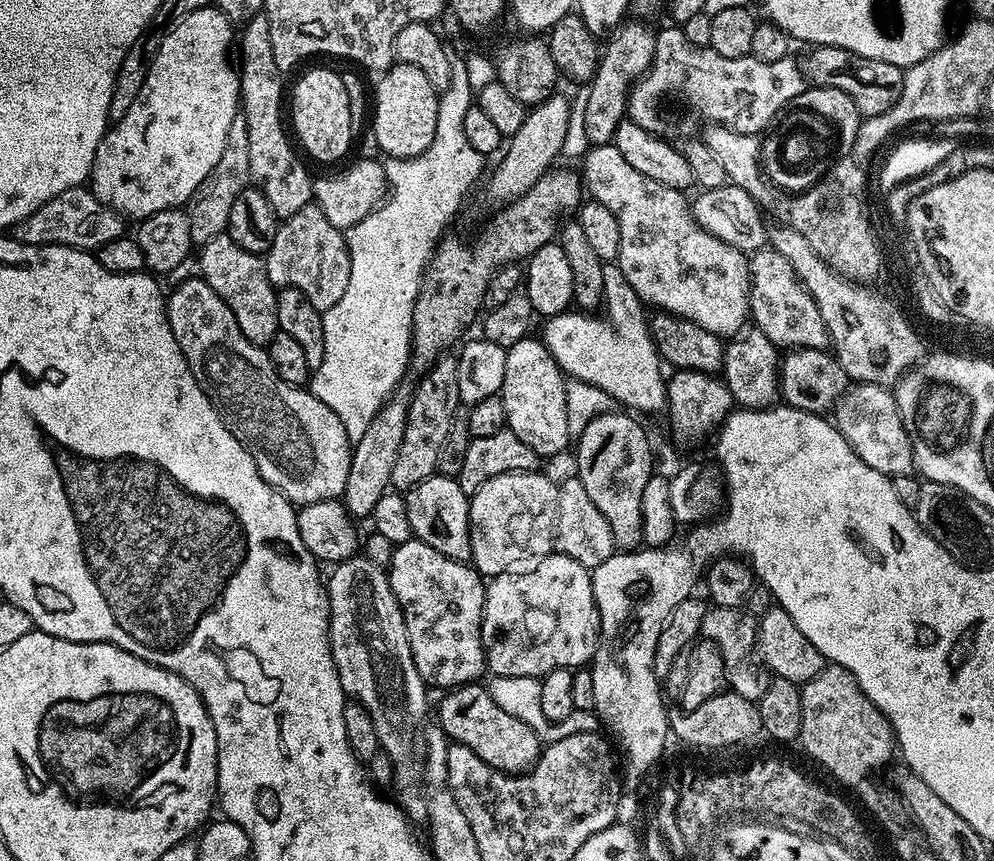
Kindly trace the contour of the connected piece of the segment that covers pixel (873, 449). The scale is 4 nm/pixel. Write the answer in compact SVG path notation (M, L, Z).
M853 383L845 388L834 405L836 428L850 442L854 454L868 468L878 470L883 476L893 478L913 471L912 443L898 414L895 395L883 384Z

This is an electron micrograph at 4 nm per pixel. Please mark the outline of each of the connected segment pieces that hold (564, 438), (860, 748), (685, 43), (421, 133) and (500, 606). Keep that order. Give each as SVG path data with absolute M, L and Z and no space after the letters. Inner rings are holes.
M532 339L519 340L507 348L505 378L498 395L506 406L507 431L518 434L518 438L522 438L522 442L541 458L548 458L558 455L570 439L564 405L566 376L556 365L543 339Z
M829 663L815 678L802 685L800 701L802 726L798 744L834 779L844 784L860 784L897 751L891 722L866 698L850 670Z
M671 27L656 32L652 65L628 93L627 119L642 126L642 130L669 142L675 141L681 135L685 104L704 122L723 124L738 134L754 136L763 133L763 128L788 108L787 104L791 105L804 93L803 67L797 61L795 64L791 55L774 62L760 61L753 55L722 58L722 54L712 48L694 46L694 42L686 38L683 27Z
M403 62L393 63L387 72L379 77L376 84L376 113L372 116L372 132L376 135L376 144L385 153L385 157L410 158L422 154L430 142L434 142L434 130L438 118L440 98L434 86L430 86L430 78L418 70L418 66Z
M557 551L539 557L529 568L532 568L529 572L513 570L491 577L484 589L480 637L484 643L484 663L492 676L542 678L550 670L583 668L596 655L596 641L600 639L600 611L596 608L591 571L574 562L574 558Z

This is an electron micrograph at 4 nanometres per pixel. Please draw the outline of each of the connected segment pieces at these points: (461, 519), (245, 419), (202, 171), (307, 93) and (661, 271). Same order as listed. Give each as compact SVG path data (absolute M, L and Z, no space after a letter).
M433 474L418 486L407 489L404 501L406 514L410 514L410 526L415 539L426 542L426 546L438 550L438 554L451 560L471 561L468 529L470 496L462 490L459 479Z
M203 278L195 279L184 280L173 292L167 293L170 330L174 330L174 338L194 378L215 404L230 434L234 434L234 438L238 438L238 442L242 442L244 449L256 459L264 481L279 490L293 505L303 506L343 497L354 444L349 440L342 422L338 422L338 414L334 414L334 410L330 410L330 406L326 406L326 402L318 399L307 387L282 382L267 351L261 345L251 344L240 333L230 306L218 298L216 291Z
M209 6L194 10L194 14L186 14L165 31L168 33L163 33L160 49L156 51L155 56L152 57L149 63L146 82L142 82L142 90L138 90L138 98L134 98L134 106L130 106L127 114L109 127L108 131L104 133L102 142L96 147L90 187L92 193L103 204L110 206L125 218L131 218L131 216L143 218L152 216L155 212L161 212L167 208L179 208L187 205L192 197L196 195L198 189L204 185L204 180L212 173L214 166L218 166L218 158L222 158L222 150L226 147L226 134L230 130L230 122L234 122L234 118L238 115L238 109L241 107L240 73L234 63L234 32L232 36L232 31L234 31L234 25L227 14L215 6Z
M312 68L293 88L291 85L290 104L291 100L290 128L294 136L296 131L298 144L300 139L299 147L324 164L342 159L352 144L352 100L343 78L328 68Z
M615 143L589 147L588 153L582 158L582 164L584 164L582 184L587 195L593 200L602 202L602 206L609 208L614 214L614 218L618 218L618 230L622 230L618 266L622 270L622 274L626 274L626 282L630 282L630 286L634 286L634 294L638 294L640 301L648 306L653 304L651 306L653 309L681 316L690 322L698 322L698 326L702 326L702 330L710 330L715 336L721 338L731 338L741 331L750 320L748 297L752 295L752 269L749 257L745 253L739 252L734 246L714 238L709 232L699 228L696 225L696 219L692 217L689 197L684 197L687 195L681 189L662 186L662 182L654 182L654 178L646 178L646 174L638 174L638 170L634 170L634 166L630 166L630 162L626 162L626 158L622 158L622 154L618 154Z

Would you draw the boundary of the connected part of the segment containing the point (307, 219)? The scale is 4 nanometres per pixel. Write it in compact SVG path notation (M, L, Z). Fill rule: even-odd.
M317 204L302 206L298 214L283 217L274 234L274 242L266 254L264 265L270 282L277 289L296 288L321 314L330 310L350 282L350 254L345 233Z

